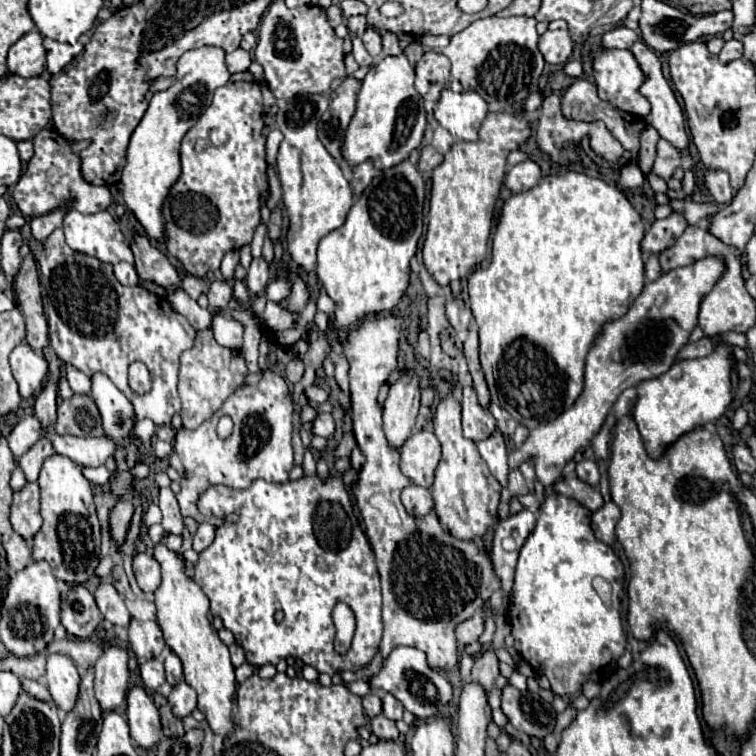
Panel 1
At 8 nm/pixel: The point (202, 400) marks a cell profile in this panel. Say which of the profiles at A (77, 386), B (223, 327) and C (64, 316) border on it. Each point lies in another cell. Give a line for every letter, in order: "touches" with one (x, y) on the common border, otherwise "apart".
A: apart
B: touches (219, 343)
C: touches (178, 370)

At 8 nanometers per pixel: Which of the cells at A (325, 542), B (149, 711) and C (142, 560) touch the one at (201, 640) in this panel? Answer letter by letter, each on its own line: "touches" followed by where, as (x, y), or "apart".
A: touches (205, 594)
B: apart
C: touches (160, 573)

